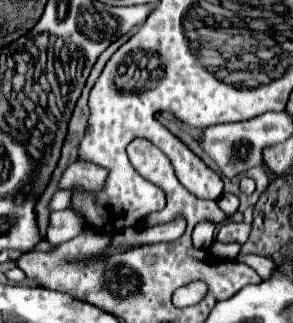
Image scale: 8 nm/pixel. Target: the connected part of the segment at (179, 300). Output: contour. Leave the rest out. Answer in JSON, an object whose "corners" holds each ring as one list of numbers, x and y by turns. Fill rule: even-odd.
{"corners":[[192,283,188,287,180,287,172,301,176,307,188,307,188,305,196,305,196,301,200,301,200,297,204,297,204,283]]}

